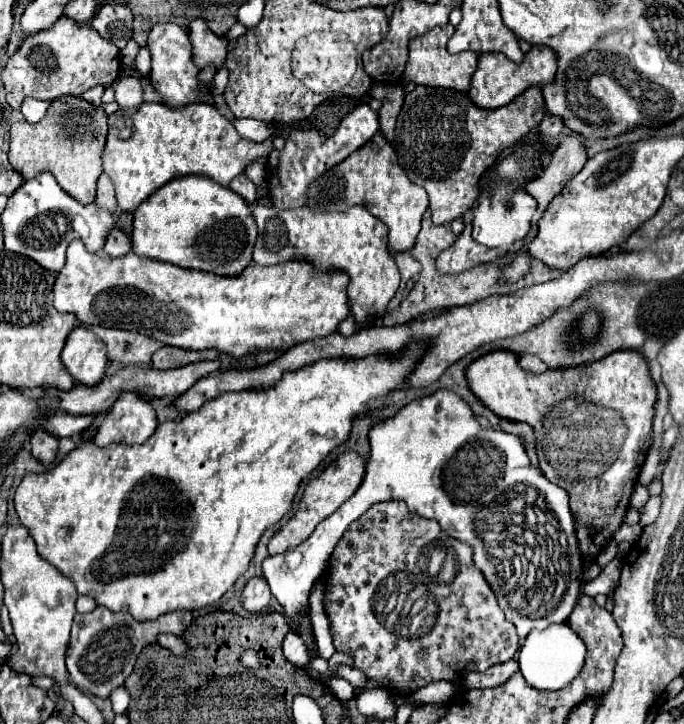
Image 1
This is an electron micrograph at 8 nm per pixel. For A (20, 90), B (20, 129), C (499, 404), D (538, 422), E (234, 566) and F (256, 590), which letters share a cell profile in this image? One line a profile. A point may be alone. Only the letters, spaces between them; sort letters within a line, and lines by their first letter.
A
B
C D
E
F

